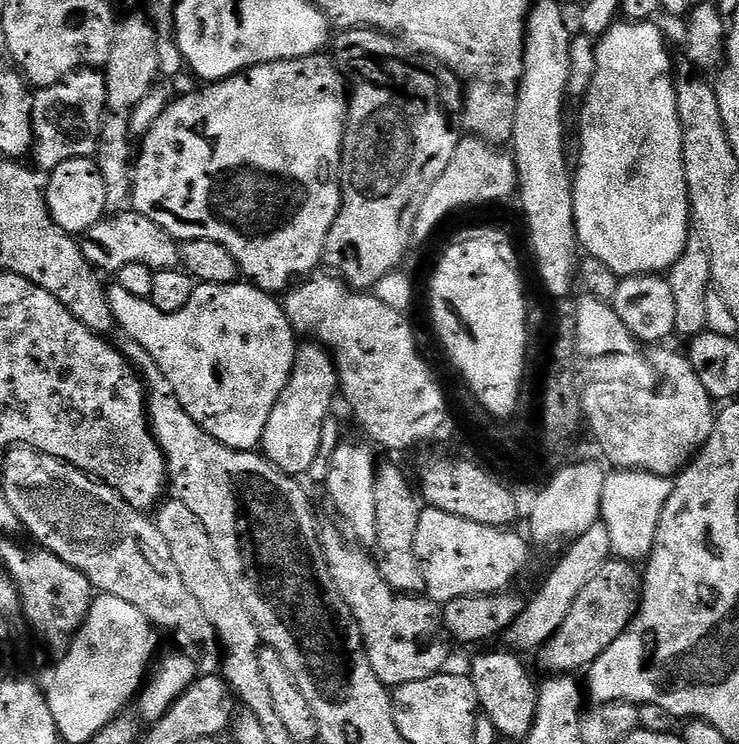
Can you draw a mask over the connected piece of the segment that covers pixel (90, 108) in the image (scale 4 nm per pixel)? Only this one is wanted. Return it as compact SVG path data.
M82 68L71 72L54 86L41 88L32 96L32 138L30 160L37 169L45 168L50 174L70 158L92 158L100 145L100 131L108 111L106 82L103 71Z

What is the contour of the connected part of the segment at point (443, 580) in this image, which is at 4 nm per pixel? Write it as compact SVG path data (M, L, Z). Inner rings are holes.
M425 507L418 518L414 550L418 554L418 566L422 570L427 599L443 606L454 598L493 596L496 592L509 591L530 562L529 541L520 540L518 533L511 532L508 528L482 526L482 522L470 522L470 518L458 518L458 514L446 514L446 510Z

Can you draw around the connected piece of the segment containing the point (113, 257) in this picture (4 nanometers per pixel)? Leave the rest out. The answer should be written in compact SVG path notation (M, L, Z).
M125 210L99 220L94 227L82 233L78 243L86 262L90 262L93 268L104 274L107 272L109 274L118 273L122 270L122 266L130 266L130 262L142 262L154 270L176 268L180 264L180 244L169 232L162 230L162 226L154 226L154 222L150 222L150 218L146 218L141 212L135 210Z

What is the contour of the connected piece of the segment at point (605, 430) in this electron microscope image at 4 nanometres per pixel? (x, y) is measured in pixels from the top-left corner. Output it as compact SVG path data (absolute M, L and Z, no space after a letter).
M587 294L581 295L581 297L581 300L576 304L574 319L576 321L576 355L583 358L578 364L578 380L580 383L580 404L583 408L583 419L586 421L587 429L589 426L592 430L592 436L596 439L597 446L604 451L605 458L603 457L603 459L609 465L612 463L611 467L613 469L636 469L640 472L649 472L652 475L675 477L710 438L712 427L716 421L712 397L706 394L706 386L702 386L702 382L698 382L698 374L694 374L687 355L680 353L679 356L676 352L667 352L667 347L664 346L645 346L641 344L639 340L632 337L630 330L626 330L626 326L622 326L622 318L618 318L618 314L612 309L611 303Z

